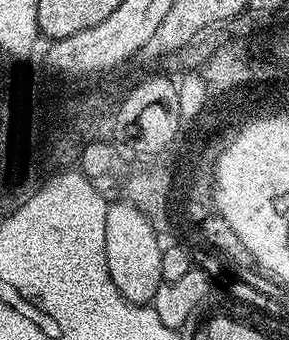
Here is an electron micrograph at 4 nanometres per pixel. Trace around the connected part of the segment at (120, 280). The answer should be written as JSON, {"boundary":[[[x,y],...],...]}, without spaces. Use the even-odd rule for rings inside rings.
{"boundary":[[[130,201],[108,204],[105,215],[105,259],[109,263],[109,275],[126,301],[134,305],[151,305],[157,295],[157,287],[164,280],[161,275],[161,255],[164,246],[161,237],[150,225],[149,217]]]}

